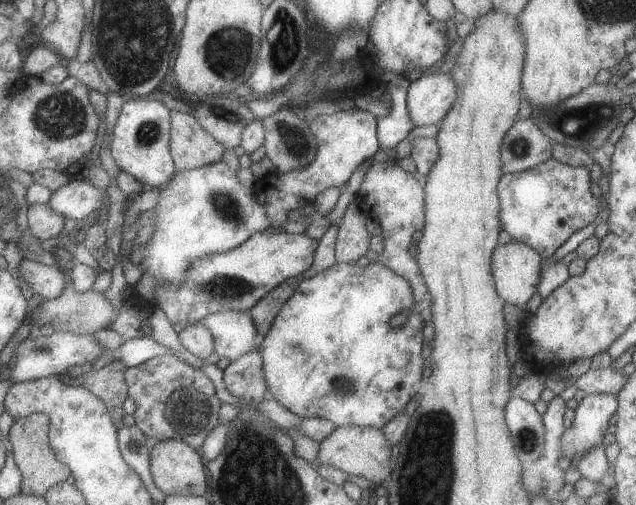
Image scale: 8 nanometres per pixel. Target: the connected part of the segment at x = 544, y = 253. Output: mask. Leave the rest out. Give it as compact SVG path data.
M553 157L527 171L503 174L498 183L503 229L531 246L543 261L551 258L573 233L600 216L602 204L593 197L590 186L587 168L568 166Z

